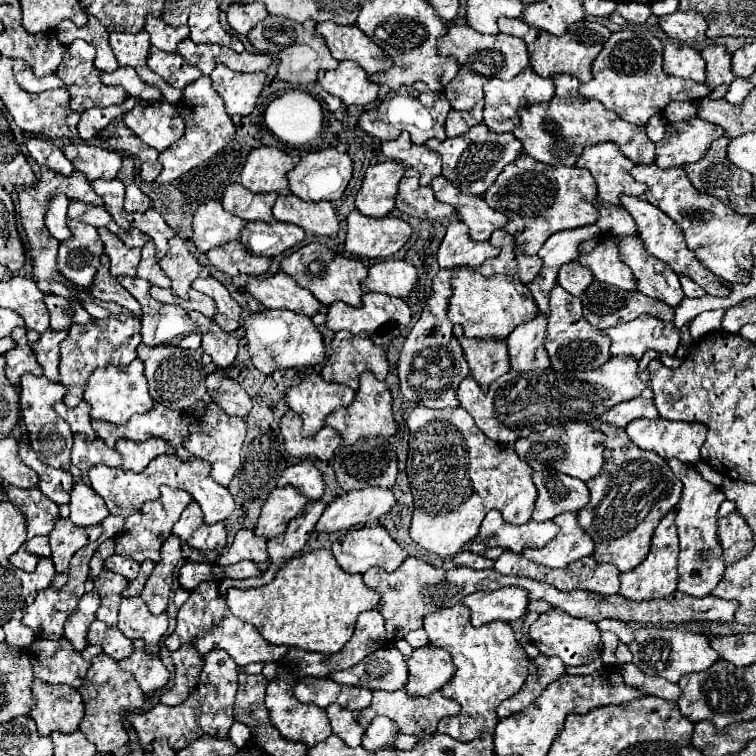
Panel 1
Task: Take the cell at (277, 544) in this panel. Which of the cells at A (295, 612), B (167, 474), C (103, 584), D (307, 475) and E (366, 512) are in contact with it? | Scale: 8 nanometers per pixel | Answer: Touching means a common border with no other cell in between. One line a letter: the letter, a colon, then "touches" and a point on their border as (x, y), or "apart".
A: touches (274, 576)
B: apart
C: apart
D: touches (315, 499)
E: touches (319, 517)

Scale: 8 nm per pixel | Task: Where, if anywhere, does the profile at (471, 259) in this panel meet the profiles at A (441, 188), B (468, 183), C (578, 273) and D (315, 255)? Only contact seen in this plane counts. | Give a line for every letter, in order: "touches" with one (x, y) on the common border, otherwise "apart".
A: touches (468, 232)
B: apart
C: apart
D: apart

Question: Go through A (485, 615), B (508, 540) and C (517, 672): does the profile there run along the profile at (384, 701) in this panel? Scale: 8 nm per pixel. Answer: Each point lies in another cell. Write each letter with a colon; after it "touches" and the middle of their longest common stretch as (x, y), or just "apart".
A: apart
B: apart
C: touches (451, 715)

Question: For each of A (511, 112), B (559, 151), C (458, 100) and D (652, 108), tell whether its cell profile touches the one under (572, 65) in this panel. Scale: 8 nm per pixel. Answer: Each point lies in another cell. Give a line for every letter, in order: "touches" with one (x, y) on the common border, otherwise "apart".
A: touches (538, 73)
B: touches (569, 74)
C: touches (522, 39)
D: touches (594, 60)

